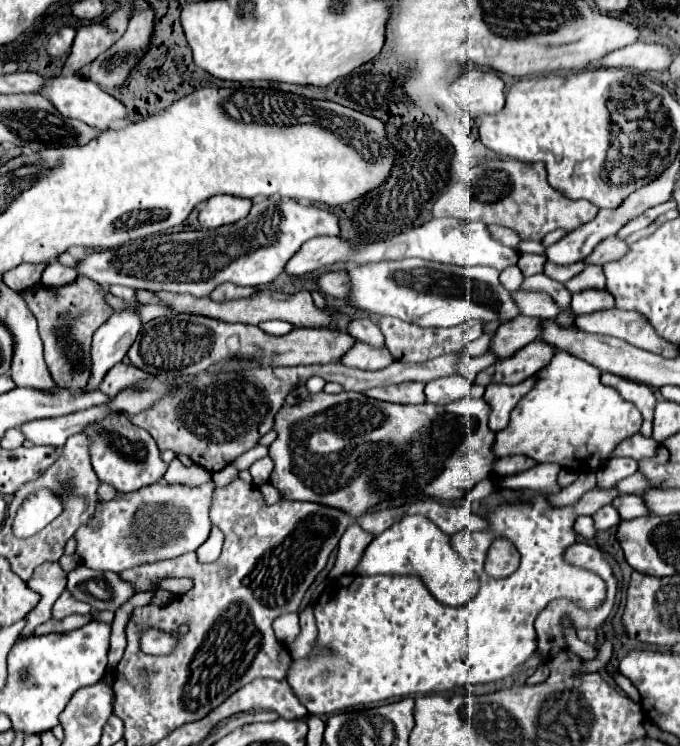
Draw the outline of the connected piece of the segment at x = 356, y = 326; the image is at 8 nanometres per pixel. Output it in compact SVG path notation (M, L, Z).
M354 319L348 323L348 333L356 339L356 341L362 341L362 343L370 343L370 345L376 345L376 347L382 347L384 345L384 335L380 333L378 325L370 319Z

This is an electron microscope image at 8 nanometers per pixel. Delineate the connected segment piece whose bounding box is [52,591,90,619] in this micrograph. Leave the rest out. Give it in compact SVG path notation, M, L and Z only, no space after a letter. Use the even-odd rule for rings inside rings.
M62 593L60 595L60 599L56 601L56 605L54 605L54 609L52 609L52 615L54 615L54 619L64 619L64 617L68 617L68 615L72 615L72 613L90 613L90 605L88 603L80 603L80 601L76 601L74 597L72 597L72 593Z

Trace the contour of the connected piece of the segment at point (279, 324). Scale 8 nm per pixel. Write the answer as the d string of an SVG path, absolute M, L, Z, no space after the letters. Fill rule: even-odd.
M262 321L260 325L258 325L264 333L268 333L268 335L286 335L286 333L290 333L294 327L290 325L290 323L286 323L286 321Z

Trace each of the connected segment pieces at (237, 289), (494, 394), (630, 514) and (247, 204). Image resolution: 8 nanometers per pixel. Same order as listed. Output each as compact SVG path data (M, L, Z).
M222 283L222 285L218 285L218 287L210 293L210 299L212 299L212 301L242 299L242 297L252 295L254 291L256 291L254 287L240 287L240 285L234 285L234 283Z
M534 377L518 383L518 385L488 385L484 393L484 401L490 405L490 415L488 415L488 425L496 433L508 425L510 411L512 407L520 401L524 393L532 387Z
M618 495L612 505L622 515L622 519L636 519L648 515L648 509L642 507L642 499L638 495Z
M214 195L204 203L198 219L204 229L214 229L244 219L250 207L252 207L250 199L242 199L234 195Z

